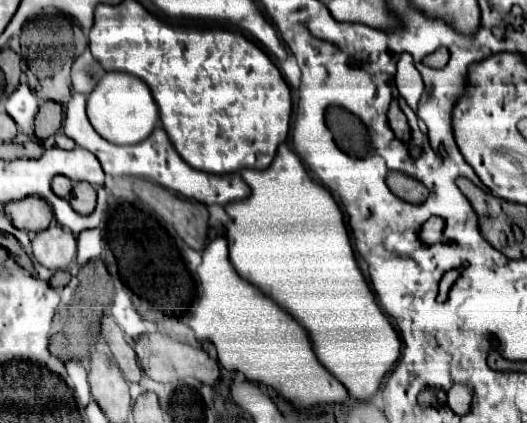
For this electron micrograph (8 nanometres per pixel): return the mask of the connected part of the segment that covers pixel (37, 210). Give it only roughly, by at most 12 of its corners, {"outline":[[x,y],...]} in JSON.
{"outline":[[41,198],[11,202],[3,212],[23,232],[41,232],[51,206]]}

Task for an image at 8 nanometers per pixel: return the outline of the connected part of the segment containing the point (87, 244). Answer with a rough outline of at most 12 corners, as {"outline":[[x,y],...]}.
{"outline":[[101,230],[77,236],[77,264],[97,260],[103,250]]}

